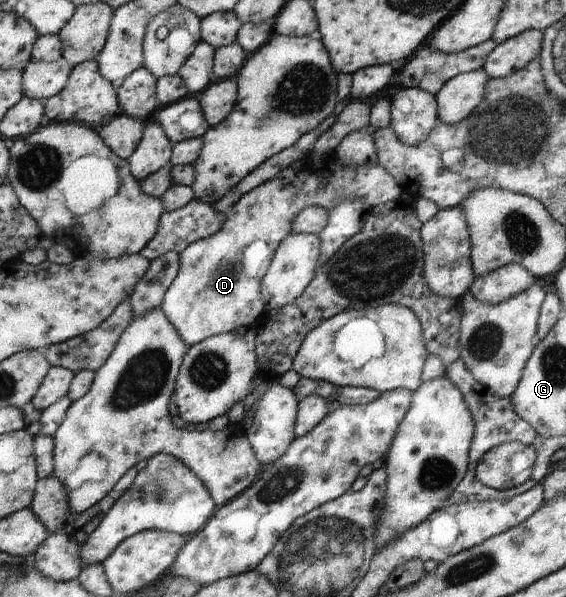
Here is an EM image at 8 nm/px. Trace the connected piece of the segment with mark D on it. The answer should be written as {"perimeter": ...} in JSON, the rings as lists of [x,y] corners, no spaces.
{"perimeter":[[[313,151],[306,152],[273,180],[245,193],[226,211],[226,221],[220,231],[194,242],[178,255],[179,274],[167,289],[160,309],[187,346],[252,326],[265,312],[265,305],[261,300],[260,281],[243,272],[247,247],[257,247],[253,253],[265,253],[265,263],[271,264],[279,243],[291,234],[292,220],[299,211],[310,206],[327,210],[344,200],[358,198],[372,212],[373,207],[399,200],[402,193],[397,181],[378,163],[353,168],[339,164],[334,153],[315,156]]]}

